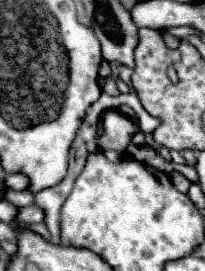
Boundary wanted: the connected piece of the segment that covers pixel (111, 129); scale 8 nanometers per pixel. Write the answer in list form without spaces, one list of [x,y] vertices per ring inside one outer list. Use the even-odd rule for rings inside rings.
[[[117,110],[106,112],[102,128],[104,128],[104,134],[98,140],[100,150],[116,150],[116,152],[126,152],[126,146],[130,144],[132,136],[138,130],[136,122],[132,122]]]

